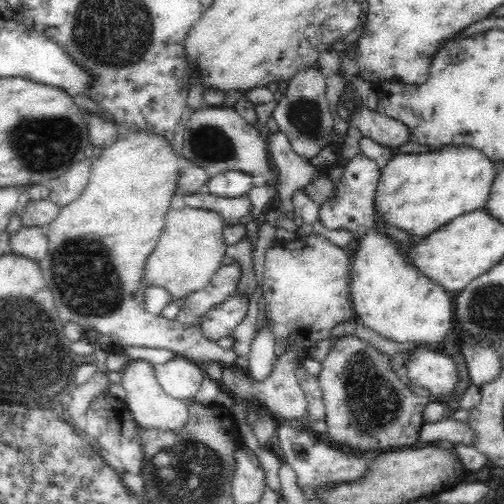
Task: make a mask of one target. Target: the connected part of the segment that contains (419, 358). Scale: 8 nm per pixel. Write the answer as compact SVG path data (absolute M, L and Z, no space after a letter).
M416 348L404 365L411 384L426 388L431 399L446 398L458 386L456 362L438 350Z

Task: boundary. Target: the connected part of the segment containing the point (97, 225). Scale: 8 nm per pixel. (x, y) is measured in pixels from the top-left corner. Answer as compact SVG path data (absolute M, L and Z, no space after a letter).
M144 131L126 132L112 147L102 150L91 162L90 176L86 188L77 200L61 208L58 218L46 228L48 250L39 260L43 277L54 294L58 314L64 322L76 322L93 345L99 344L106 352L119 352L124 347L165 348L204 366L207 362L218 362L221 366L237 367L236 351L218 346L216 341L205 338L200 321L190 328L180 326L178 320L166 319L162 315L148 312L144 303L144 290L148 281L144 277L144 264L163 232L175 186L181 171L176 165L176 154L168 141L158 135Z

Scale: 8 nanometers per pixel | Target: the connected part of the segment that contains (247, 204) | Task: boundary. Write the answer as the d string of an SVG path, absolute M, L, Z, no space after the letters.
M203 192L184 196L183 199L186 207L217 212L224 224L236 224L242 216L248 216L253 210L250 198L247 196L223 198Z

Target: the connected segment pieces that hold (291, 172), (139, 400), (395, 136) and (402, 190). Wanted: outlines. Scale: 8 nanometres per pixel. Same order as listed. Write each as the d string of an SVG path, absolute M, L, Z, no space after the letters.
M272 132L268 136L268 148L279 171L277 212L282 216L292 217L294 204L292 198L296 190L302 190L314 178L327 172L327 169L316 168L308 159L297 155L290 147L289 139L284 132Z
M136 359L122 368L120 383L126 391L125 401L128 410L132 412L132 417L141 428L157 428L162 432L176 432L184 428L188 420L189 410L188 401L175 399L168 396L156 380L154 365L146 360Z
M363 104L361 108L354 108L350 126L358 128L364 137L391 149L410 141L411 133L406 125Z
M448 144L437 151L394 154L381 163L375 214L390 228L425 237L457 216L484 209L496 175L494 162L476 148Z

